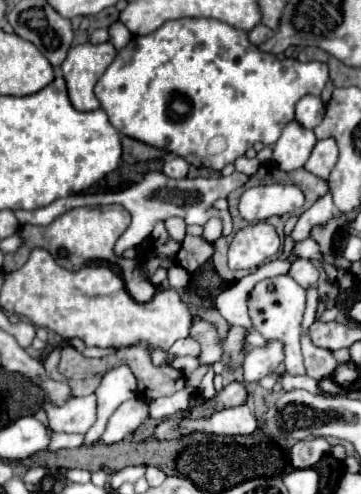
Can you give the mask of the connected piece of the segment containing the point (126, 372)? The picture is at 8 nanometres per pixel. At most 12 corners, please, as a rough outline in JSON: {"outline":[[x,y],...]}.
{"outline":[[127,366],[109,370],[95,390],[97,422],[85,444],[101,438],[119,404],[137,396],[135,376]]}

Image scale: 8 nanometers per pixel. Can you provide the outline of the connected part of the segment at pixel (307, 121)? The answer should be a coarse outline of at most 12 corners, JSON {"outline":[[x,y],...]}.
{"outline":[[303,96],[295,120],[313,130],[325,116],[319,96]]}

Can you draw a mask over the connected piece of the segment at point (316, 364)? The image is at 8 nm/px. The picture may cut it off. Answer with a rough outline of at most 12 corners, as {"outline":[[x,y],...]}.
{"outline":[[303,322],[301,348],[307,376],[329,378],[337,366],[331,350],[319,348],[309,338]]}

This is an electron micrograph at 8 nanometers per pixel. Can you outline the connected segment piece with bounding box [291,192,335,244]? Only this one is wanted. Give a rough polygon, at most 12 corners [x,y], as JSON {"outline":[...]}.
{"outline":[[331,192],[299,216],[293,242],[309,238],[311,228],[327,224],[335,214]]}

